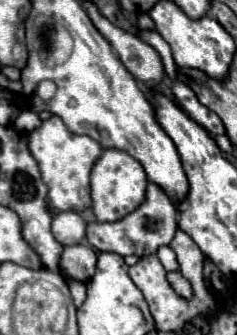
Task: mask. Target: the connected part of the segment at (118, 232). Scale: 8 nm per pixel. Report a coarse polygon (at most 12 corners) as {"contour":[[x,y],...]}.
{"contour":[[150,182],[138,210],[92,222],[86,244],[148,256],[176,230],[176,208]]}

